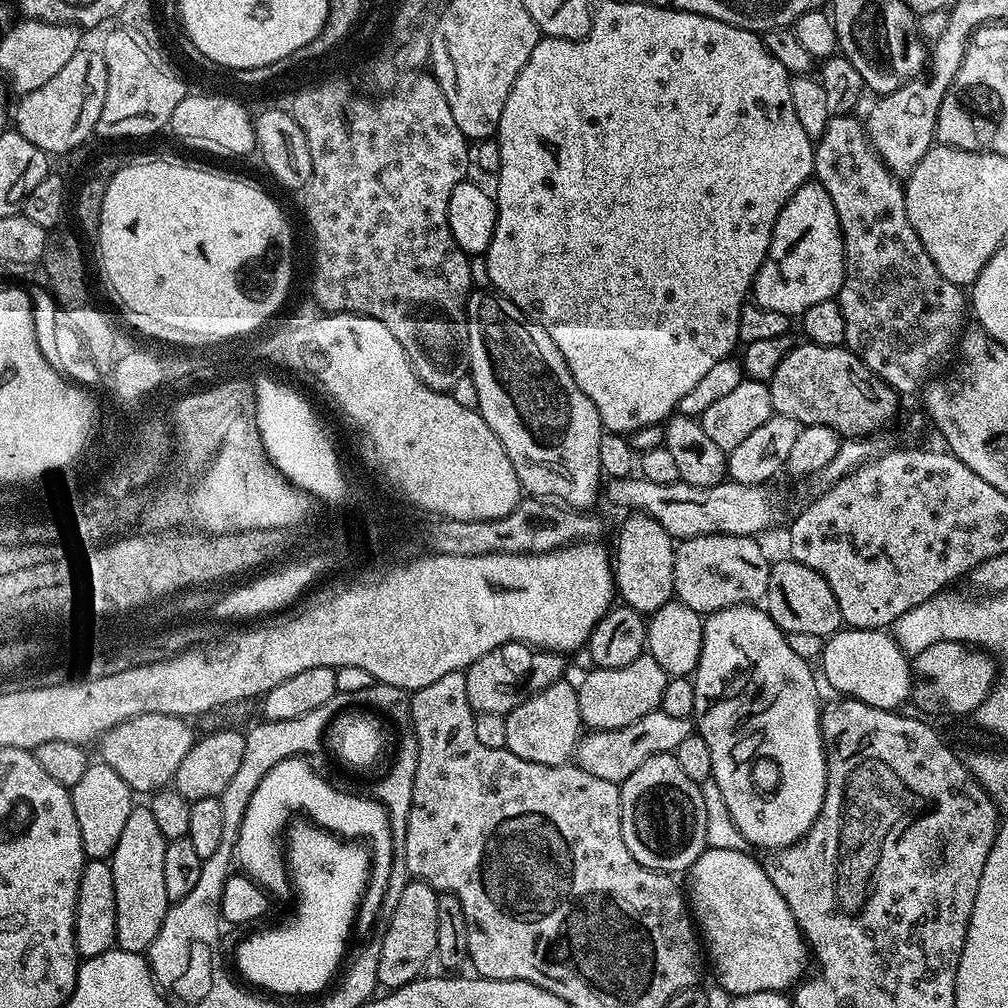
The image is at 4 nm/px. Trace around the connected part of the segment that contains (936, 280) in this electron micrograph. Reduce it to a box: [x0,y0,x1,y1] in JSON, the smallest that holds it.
[812,114,970,394]

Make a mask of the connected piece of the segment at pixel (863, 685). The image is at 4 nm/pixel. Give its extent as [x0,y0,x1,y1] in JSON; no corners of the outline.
[820,628,914,711]

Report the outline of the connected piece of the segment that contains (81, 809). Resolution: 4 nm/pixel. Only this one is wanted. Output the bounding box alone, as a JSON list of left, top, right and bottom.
[71,762,134,860]

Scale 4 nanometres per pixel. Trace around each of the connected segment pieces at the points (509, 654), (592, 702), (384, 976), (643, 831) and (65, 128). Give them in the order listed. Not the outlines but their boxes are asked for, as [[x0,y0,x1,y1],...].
[[466,644,565,713],[576,654,670,732],[378,879,440,990],[620,752,708,874],[14,46,106,154]]

